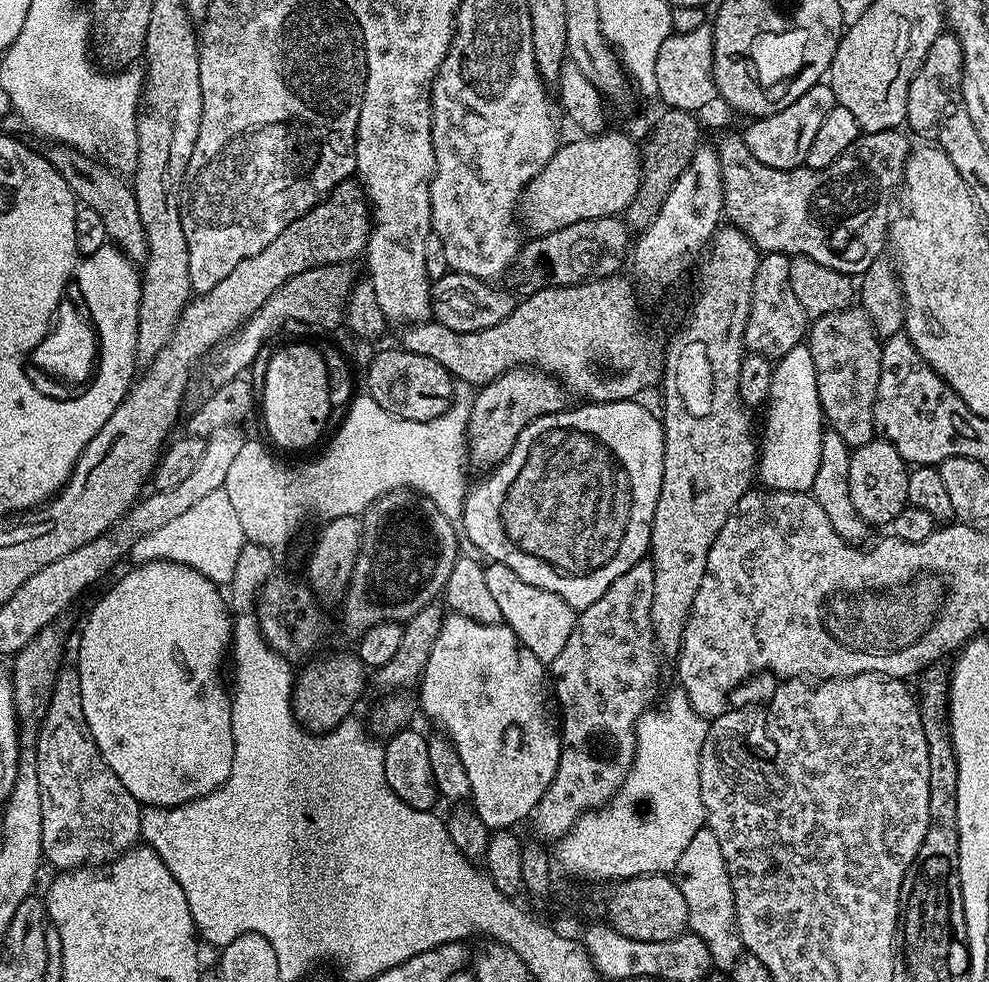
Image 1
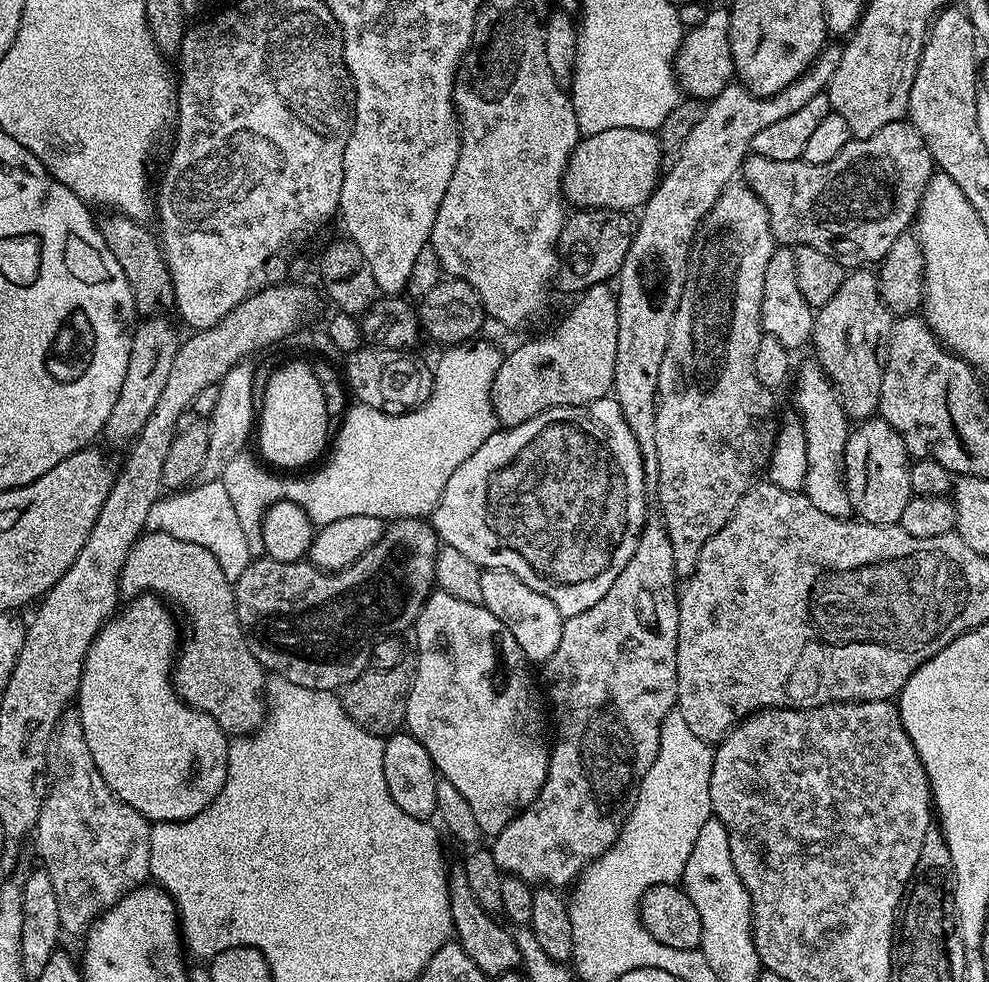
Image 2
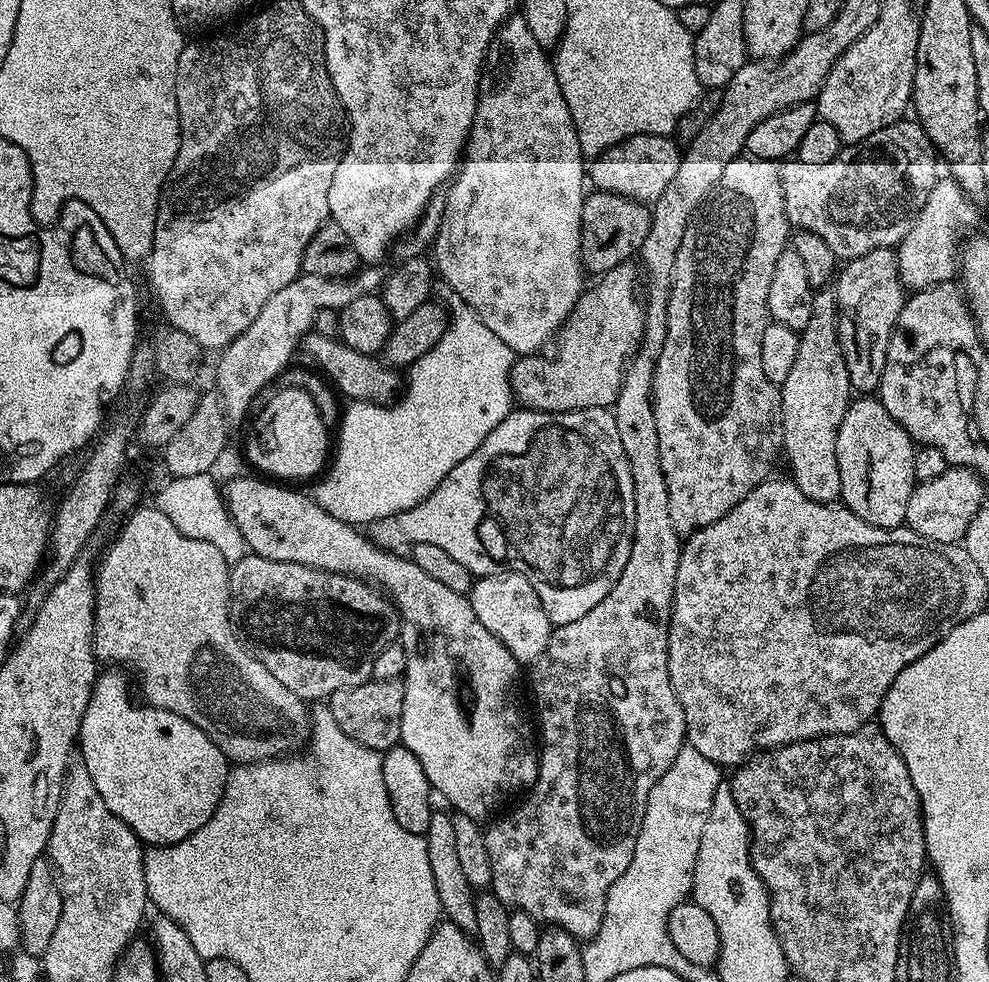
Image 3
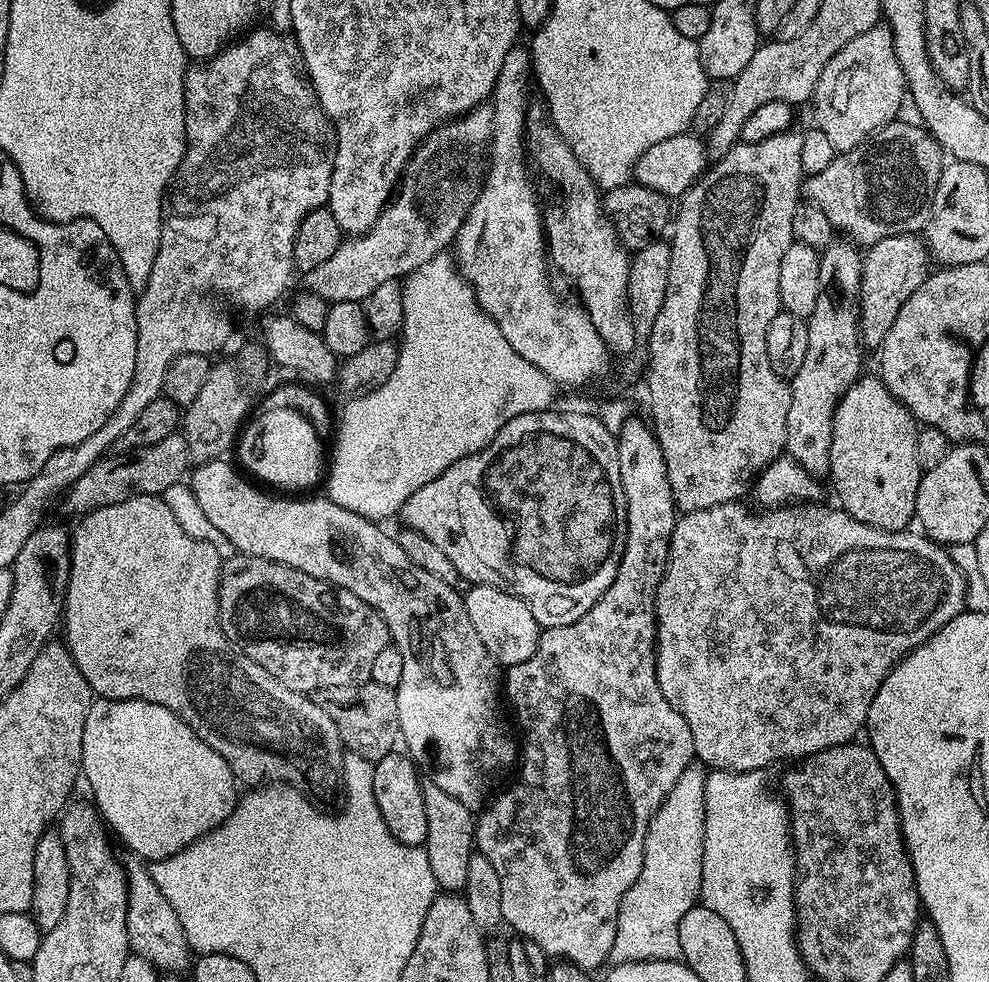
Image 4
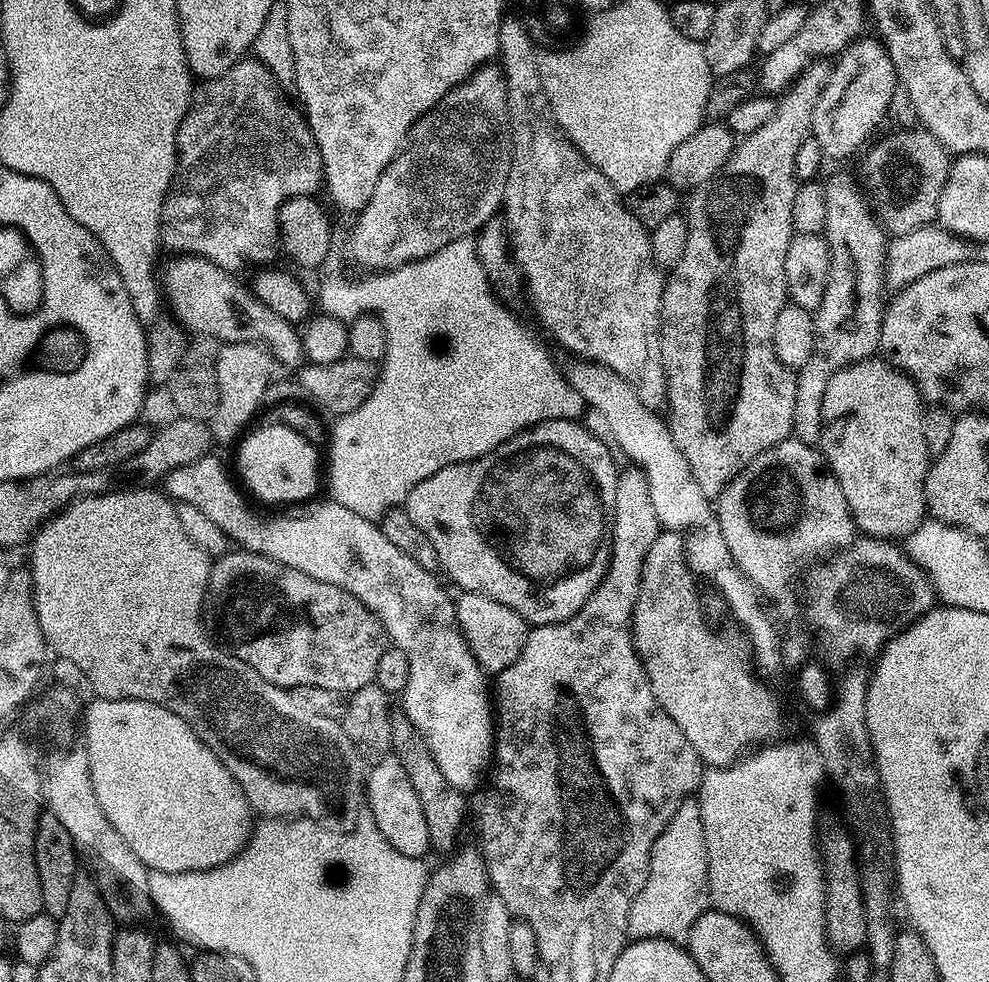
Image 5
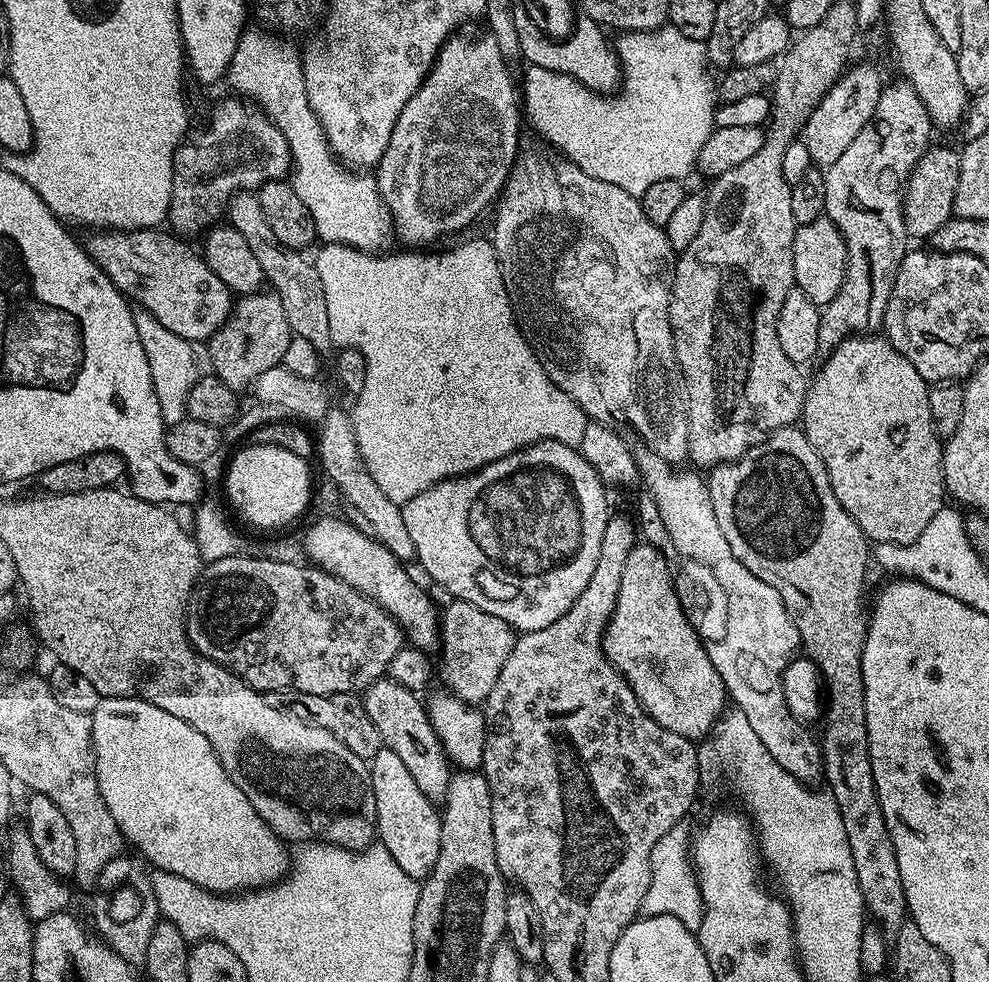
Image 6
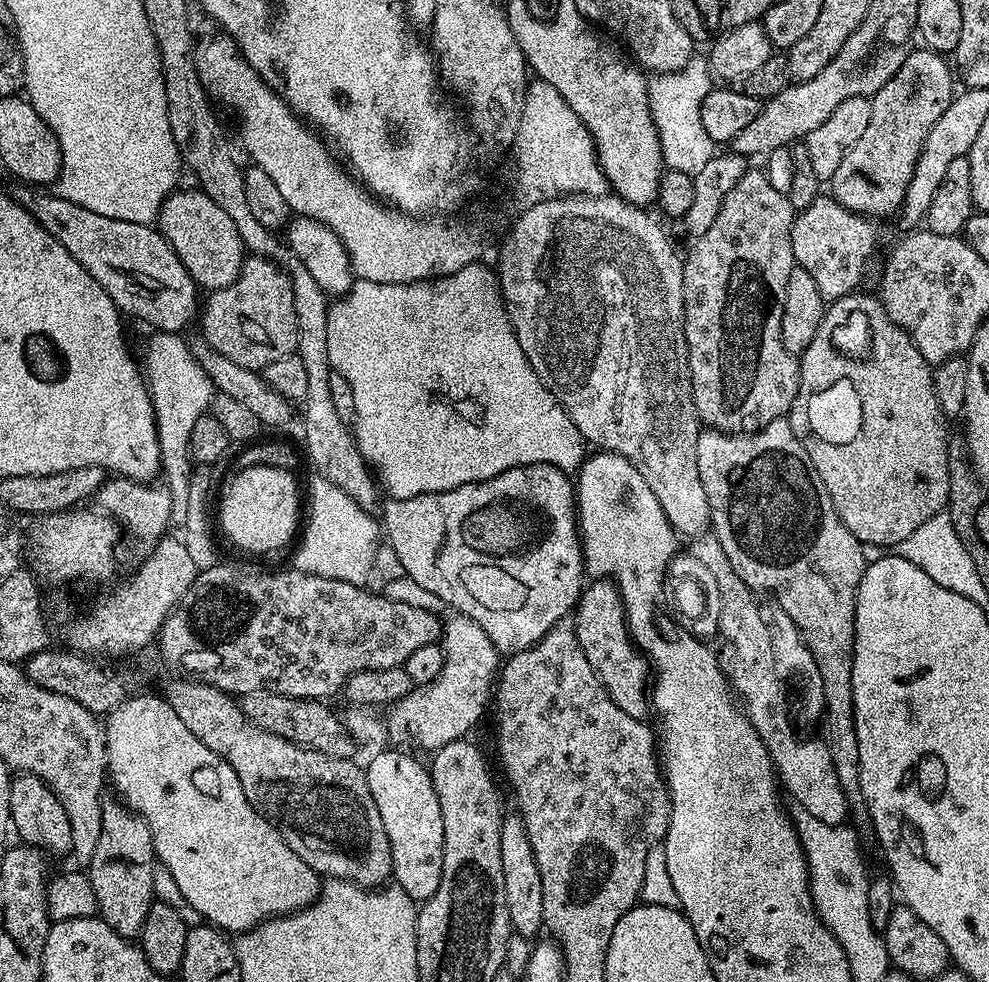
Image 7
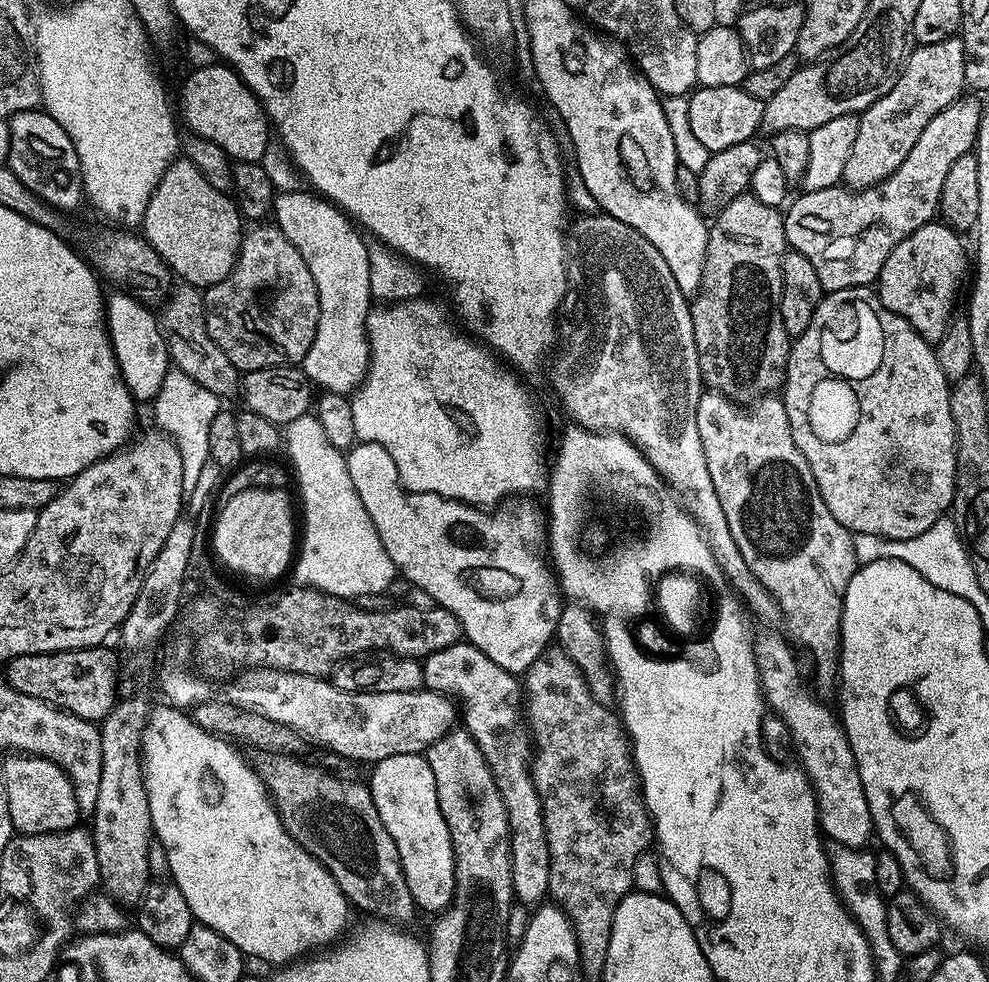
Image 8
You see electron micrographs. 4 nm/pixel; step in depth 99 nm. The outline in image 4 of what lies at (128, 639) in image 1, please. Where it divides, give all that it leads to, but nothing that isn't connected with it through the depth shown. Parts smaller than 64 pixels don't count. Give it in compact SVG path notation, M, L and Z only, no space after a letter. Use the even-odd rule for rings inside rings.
M93 699L90 714L86 714L86 730L82 734L82 762L80 766L83 779L85 781L88 779L88 788L92 791L93 796L91 799L94 801L105 825L111 829L114 836L114 831L116 831L117 837L115 836L115 839L117 841L120 839L132 851L129 853L133 857L145 862L165 860L174 854L178 854L183 848L190 846L198 838L202 838L210 830L217 828L222 822L226 822L226 818L230 818L230 814L236 808L238 799L236 788L238 789L238 784L232 775L230 766L226 766L222 754L210 750L210 746L206 746L206 742L202 742L202 738L198 738L198 734L194 734L194 730L190 726L186 726L186 722L182 722L182 718L178 718L165 708L155 708L152 704L141 706L135 700Z

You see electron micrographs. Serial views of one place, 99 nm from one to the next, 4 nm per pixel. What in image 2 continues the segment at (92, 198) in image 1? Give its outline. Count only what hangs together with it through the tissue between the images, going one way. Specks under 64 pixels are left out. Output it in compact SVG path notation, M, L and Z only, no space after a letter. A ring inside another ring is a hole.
M108 214L105 220L99 221L99 226L106 246L110 246L110 254L114 254L118 266L122 266L122 274L126 274L126 282L130 282L137 313L144 318L163 313L164 307L173 303L172 279L157 233L144 228L148 226L143 223L119 214Z

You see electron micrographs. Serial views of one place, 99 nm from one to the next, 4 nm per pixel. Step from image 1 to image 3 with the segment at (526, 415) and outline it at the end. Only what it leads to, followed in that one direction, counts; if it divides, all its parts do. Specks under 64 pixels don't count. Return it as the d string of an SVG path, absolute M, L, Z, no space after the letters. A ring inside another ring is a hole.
M625 262L599 273L597 280L593 288L581 291L568 321L560 327L560 356L533 354L513 363L510 382L517 405L537 412L573 412L579 408L611 409L616 403L624 370L644 339L645 301L638 288L636 292L642 272L635 263Z

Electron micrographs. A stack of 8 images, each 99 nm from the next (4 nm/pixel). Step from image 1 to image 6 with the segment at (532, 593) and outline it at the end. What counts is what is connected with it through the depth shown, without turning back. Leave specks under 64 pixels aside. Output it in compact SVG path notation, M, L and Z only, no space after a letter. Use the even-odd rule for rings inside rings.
M455 598L447 601L439 617L440 643L438 653L444 659L444 680L447 691L458 697L469 706L483 705L484 699L494 690L494 682L498 682L498 674L502 674L502 666L506 666L506 658L510 658L510 650L514 646L517 633L502 618L494 618L494 614L486 614L486 610L478 610L465 600Z

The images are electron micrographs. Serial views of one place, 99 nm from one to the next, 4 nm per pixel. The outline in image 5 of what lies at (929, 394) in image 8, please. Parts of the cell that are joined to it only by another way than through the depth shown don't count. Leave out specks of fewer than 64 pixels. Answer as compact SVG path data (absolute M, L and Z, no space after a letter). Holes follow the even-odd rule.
M869 358L859 360L857 364L851 364L842 369L834 378L830 378L830 386L826 386L826 394L822 394L822 410L824 411L824 429L820 431L818 441L826 463L831 468L838 486L842 486L842 494L846 498L846 506L852 514L852 521L857 529L865 537L877 540L891 540L893 542L903 541L926 519L926 509L924 507L924 483L930 463L930 453L926 450L926 438L922 435L922 414L925 405L922 403L920 392L916 388L915 382L904 372L899 372L897 368L884 358Z

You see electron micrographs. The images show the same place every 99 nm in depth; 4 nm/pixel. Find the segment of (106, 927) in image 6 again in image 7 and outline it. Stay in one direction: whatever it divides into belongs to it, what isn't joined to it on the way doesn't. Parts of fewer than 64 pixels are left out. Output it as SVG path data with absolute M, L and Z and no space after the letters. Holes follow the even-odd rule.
M105 799L102 834L98 834L98 846L94 846L92 860L86 865L86 875L90 886L94 886L96 911L100 919L106 921L119 936L139 937L146 914L154 902L155 860L150 826L146 826L144 819L119 799Z

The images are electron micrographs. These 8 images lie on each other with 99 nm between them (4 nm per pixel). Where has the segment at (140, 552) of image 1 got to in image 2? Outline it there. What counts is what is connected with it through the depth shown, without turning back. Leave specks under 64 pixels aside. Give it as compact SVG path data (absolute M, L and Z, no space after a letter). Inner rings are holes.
M220 480L201 481L193 486L169 493L156 500L154 506L146 516L146 530L158 531L170 534L171 537L180 538L184 542L192 542L194 545L202 546L209 550L218 561L218 566L226 575L228 581L233 584L242 576L242 571L252 561L252 553L246 543L246 534L243 533L241 524L239 524L238 514L231 505L230 494L226 491L226 486Z

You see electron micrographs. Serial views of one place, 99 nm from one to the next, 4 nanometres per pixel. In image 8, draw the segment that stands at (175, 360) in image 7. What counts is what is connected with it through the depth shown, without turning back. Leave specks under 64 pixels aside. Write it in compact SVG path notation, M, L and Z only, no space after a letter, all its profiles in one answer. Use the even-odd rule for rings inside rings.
M169 370L162 378L162 386L155 400L151 401L152 416L156 419L155 427L169 436L178 448L182 458L182 490L189 494L197 485L199 471L210 460L210 422L214 422L214 414L222 411L221 397L210 394L206 386L198 386L190 374L179 370Z

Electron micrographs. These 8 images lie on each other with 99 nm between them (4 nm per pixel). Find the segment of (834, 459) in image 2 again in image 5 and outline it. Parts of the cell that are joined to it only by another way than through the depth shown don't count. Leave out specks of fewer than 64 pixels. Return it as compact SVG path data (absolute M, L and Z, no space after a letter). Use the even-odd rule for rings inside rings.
M840 172L822 184L826 194L826 226L822 235L830 250L830 274L826 294L822 294L822 302L814 313L814 350L806 366L796 372L792 436L804 444L815 445L824 429L822 394L826 394L830 378L846 366L875 357L880 347L886 307L884 259L888 240L866 199L865 189L853 176Z

